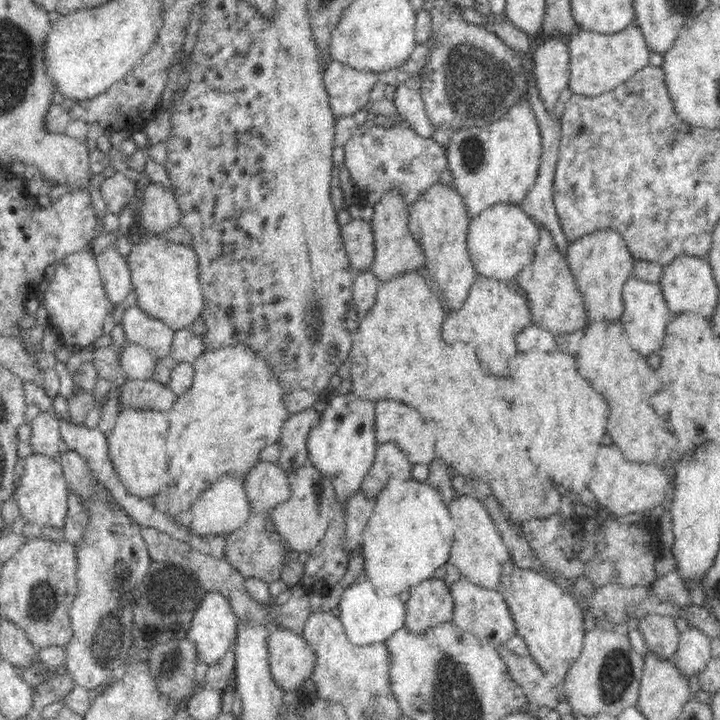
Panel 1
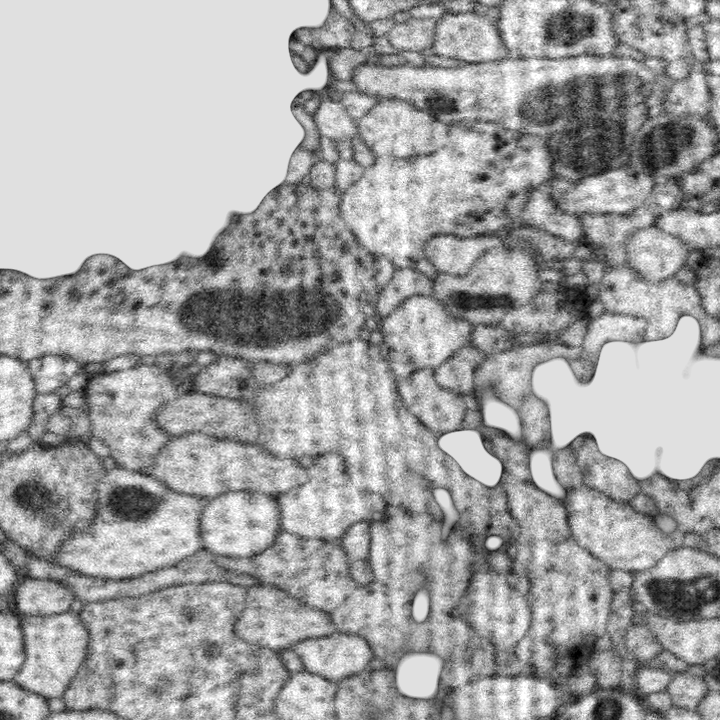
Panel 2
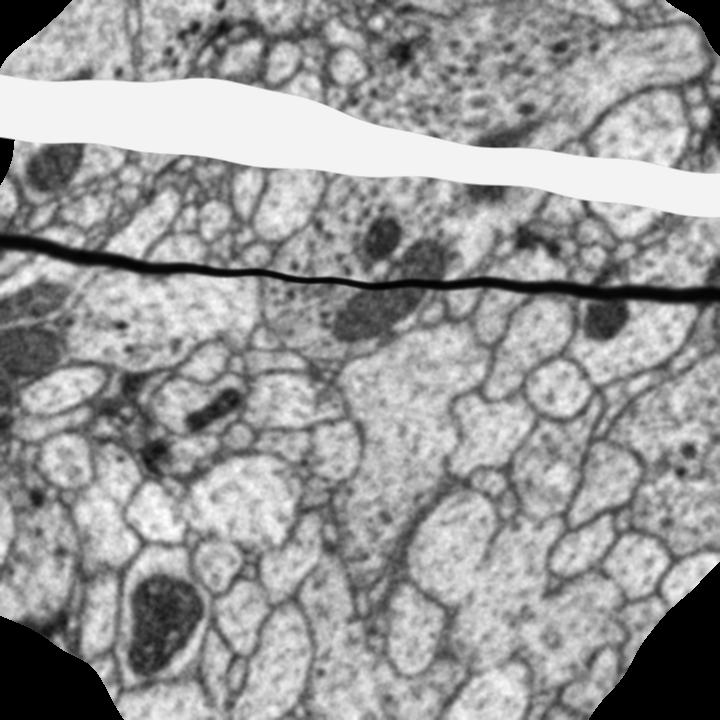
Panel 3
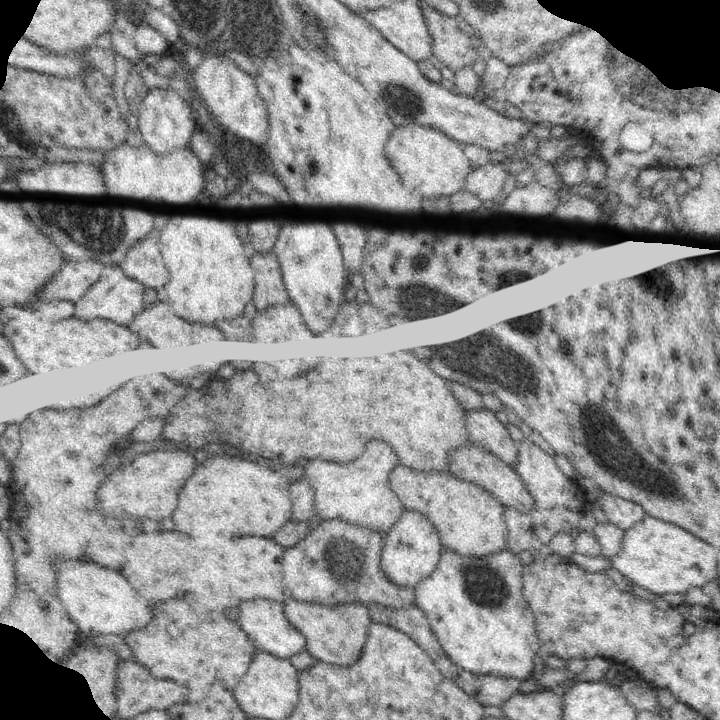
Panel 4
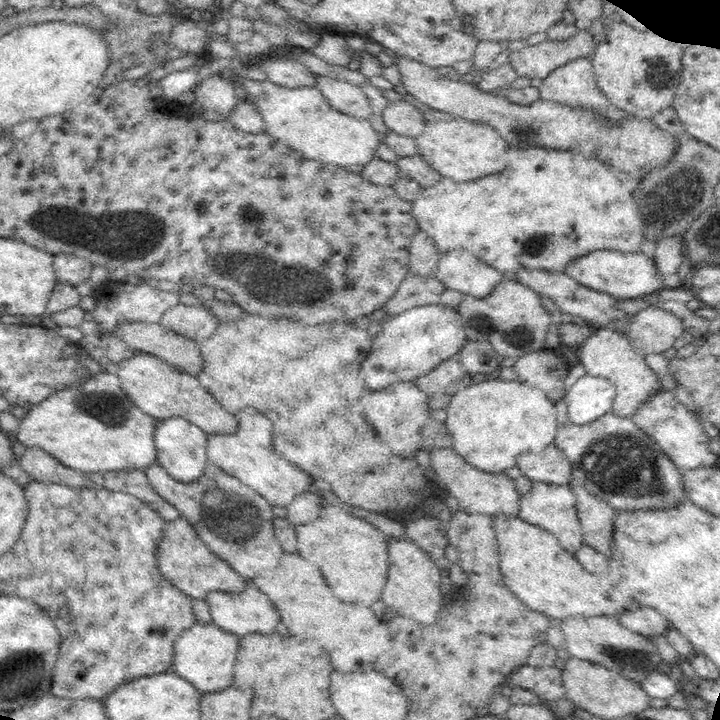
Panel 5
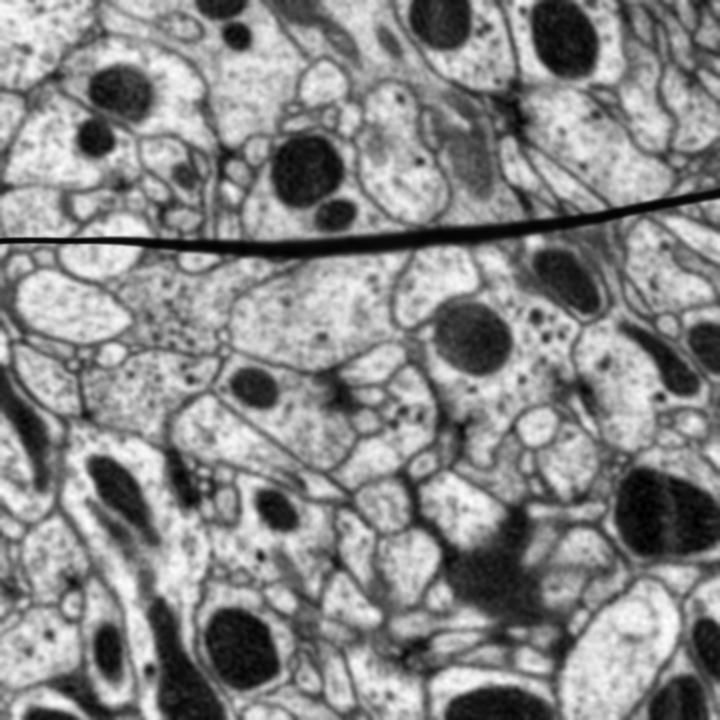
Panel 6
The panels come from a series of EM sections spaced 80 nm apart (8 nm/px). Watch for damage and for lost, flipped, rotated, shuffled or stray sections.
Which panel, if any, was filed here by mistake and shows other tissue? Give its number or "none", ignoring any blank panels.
6

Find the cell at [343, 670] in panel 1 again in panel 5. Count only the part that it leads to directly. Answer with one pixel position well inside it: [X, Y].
[606, 353]

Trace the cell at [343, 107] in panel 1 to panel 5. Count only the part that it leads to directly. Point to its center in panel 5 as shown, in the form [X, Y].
[71, 270]

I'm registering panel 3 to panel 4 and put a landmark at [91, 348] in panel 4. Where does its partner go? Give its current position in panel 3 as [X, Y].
[287, 643]

